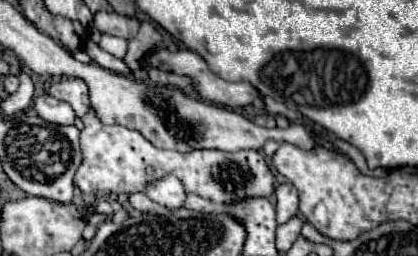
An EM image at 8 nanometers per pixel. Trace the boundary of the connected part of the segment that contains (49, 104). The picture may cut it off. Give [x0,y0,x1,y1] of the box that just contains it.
[35,94,75,124]

